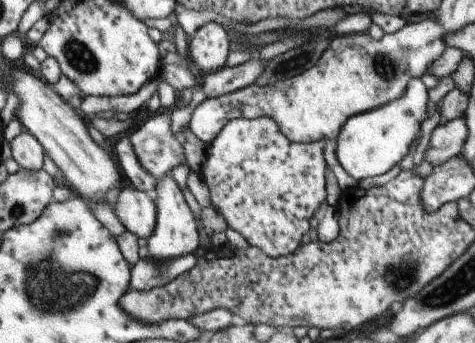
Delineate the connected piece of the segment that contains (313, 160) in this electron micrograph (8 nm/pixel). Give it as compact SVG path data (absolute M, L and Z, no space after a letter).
M269 116L229 122L208 146L207 162L201 174L210 190L211 204L225 216L229 228L239 232L251 247L260 248L273 258L294 253L302 245L303 236L311 230L311 218L327 198L324 147L324 142L291 142L279 128L279 123Z

